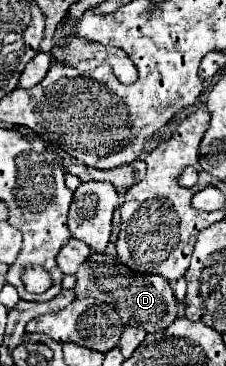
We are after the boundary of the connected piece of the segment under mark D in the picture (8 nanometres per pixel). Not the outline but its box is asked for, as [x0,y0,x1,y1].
[75,252,179,332]

